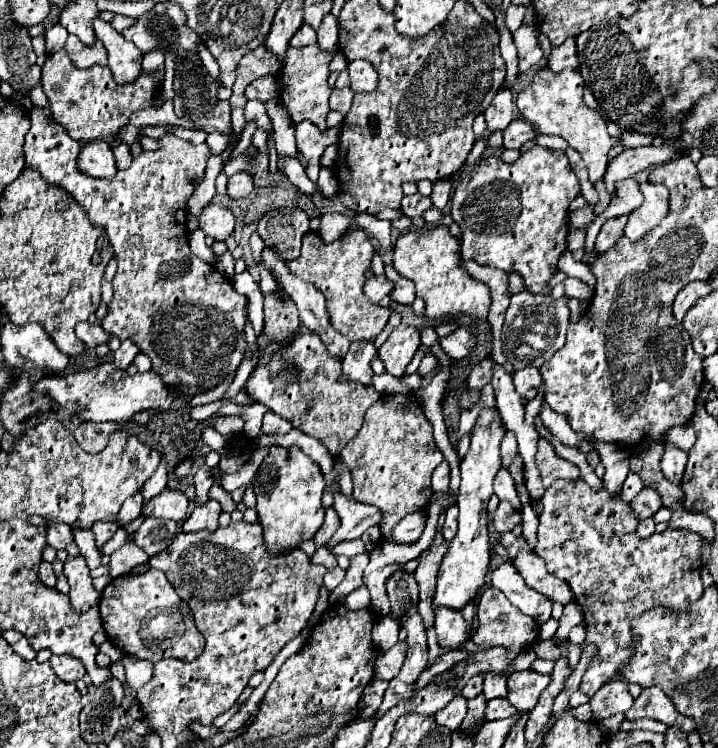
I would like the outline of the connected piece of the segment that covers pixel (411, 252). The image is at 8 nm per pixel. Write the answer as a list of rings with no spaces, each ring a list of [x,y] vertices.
[[[445,225],[413,229],[397,237],[393,267],[399,271],[399,275],[415,283],[417,297],[425,299],[425,305],[427,305],[425,315],[429,319],[471,315],[475,325],[483,327],[491,305],[489,287],[473,279],[465,269],[461,269],[463,263],[461,263],[459,251],[461,251],[459,241],[449,233],[449,227]]]

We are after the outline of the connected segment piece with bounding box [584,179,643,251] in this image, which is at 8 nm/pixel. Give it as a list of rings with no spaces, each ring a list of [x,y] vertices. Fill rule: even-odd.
[[[627,179],[627,181],[619,181],[617,187],[615,187],[615,193],[613,193],[613,199],[611,199],[611,205],[609,209],[606,209],[603,213],[598,215],[591,223],[589,227],[589,233],[587,233],[587,243],[585,243],[585,251],[594,250],[595,239],[601,229],[602,225],[613,217],[619,217],[623,213],[631,213],[635,211],[639,205],[643,203],[643,195],[639,191],[639,183],[637,179]]]

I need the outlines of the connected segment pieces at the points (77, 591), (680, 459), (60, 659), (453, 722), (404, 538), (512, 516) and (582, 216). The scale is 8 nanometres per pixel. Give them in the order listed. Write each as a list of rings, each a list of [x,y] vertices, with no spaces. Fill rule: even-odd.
[[[83,555],[67,557],[65,575],[71,585],[69,597],[71,597],[71,605],[75,611],[81,611],[83,603],[97,603],[99,601],[99,591],[95,591],[91,585],[89,567],[87,567]]]
[[[665,445],[665,453],[661,457],[661,469],[663,475],[673,481],[673,483],[681,483],[681,477],[685,473],[685,465],[687,465],[687,453],[677,449],[675,445]]]
[[[53,655],[49,659],[55,675],[61,679],[61,681],[67,681],[67,683],[75,683],[79,679],[83,679],[85,675],[85,669],[83,669],[83,663],[75,657],[67,657],[67,655]]]
[[[457,695],[451,701],[451,705],[447,705],[447,709],[437,711],[435,721],[437,721],[437,725],[443,725],[443,727],[455,731],[455,729],[459,729],[461,721],[465,719],[465,713],[467,713],[467,699],[461,697],[461,695]]]
[[[411,513],[407,515],[401,525],[395,527],[395,539],[397,543],[407,543],[407,541],[417,541],[427,525],[429,515],[419,515],[419,513]]]
[[[501,503],[495,519],[493,519],[493,527],[497,533],[507,533],[511,529],[515,529],[521,523],[521,513],[517,509],[513,509],[509,503]]]
[[[587,205],[585,209],[579,209],[579,211],[575,211],[575,213],[569,215],[569,225],[575,227],[575,229],[579,229],[579,227],[589,225],[593,219],[595,219],[595,213],[593,213],[593,209]]]

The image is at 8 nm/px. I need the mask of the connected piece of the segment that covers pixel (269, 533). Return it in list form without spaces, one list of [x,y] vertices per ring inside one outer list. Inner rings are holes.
[[[271,447],[263,459],[255,479],[253,491],[257,495],[259,521],[263,525],[263,537],[269,553],[289,551],[299,547],[303,541],[313,539],[317,529],[323,525],[323,491],[325,479],[315,461],[311,461],[299,447]]]

